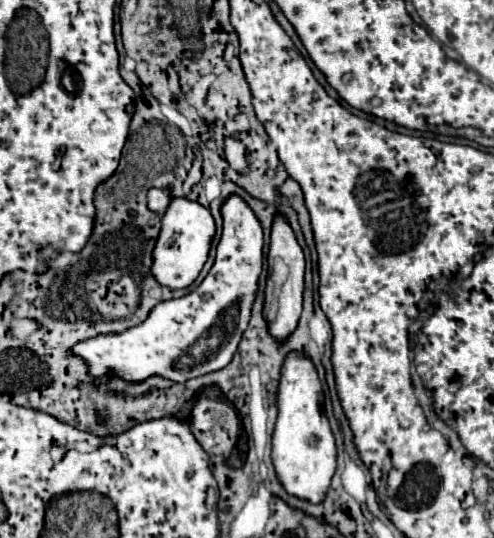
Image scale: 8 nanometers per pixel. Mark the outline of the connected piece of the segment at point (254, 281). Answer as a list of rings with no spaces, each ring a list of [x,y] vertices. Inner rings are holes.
[[[230,194],[222,202],[220,214],[222,234],[216,246],[214,264],[194,292],[160,302],[150,312],[148,320],[136,328],[122,334],[94,336],[72,348],[74,354],[88,362],[90,374],[96,376],[98,382],[106,380],[106,370],[126,380],[144,380],[152,374],[160,374],[174,382],[186,382],[220,370],[232,360],[256,300],[264,240],[256,214],[238,194]]]

